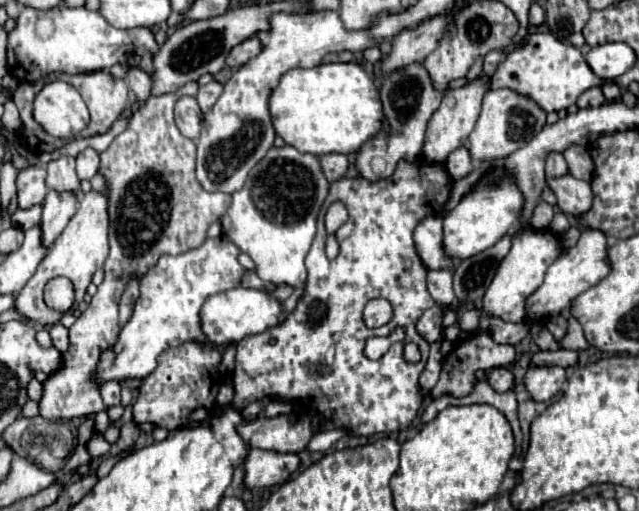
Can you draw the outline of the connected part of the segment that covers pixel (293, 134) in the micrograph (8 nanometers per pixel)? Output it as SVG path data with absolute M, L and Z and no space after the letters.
M327 63L311 69L287 71L273 91L273 97L269 97L269 111L277 133L285 139L287 145L299 149L301 153L311 153L317 157L327 153L359 153L361 145L375 137L383 127L383 105L379 89L357 63Z

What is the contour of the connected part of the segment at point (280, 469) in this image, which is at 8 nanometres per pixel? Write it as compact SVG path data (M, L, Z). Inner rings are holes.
M251 449L245 461L245 487L261 489L281 485L297 471L301 459L295 453L277 453L265 449Z

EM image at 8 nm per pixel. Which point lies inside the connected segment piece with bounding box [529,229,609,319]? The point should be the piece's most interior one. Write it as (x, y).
(584, 265)

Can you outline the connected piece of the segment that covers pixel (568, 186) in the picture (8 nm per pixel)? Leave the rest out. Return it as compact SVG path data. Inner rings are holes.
M573 175L547 179L547 185L557 195L557 205L565 215L585 215L593 205L593 191L589 181L575 179Z

